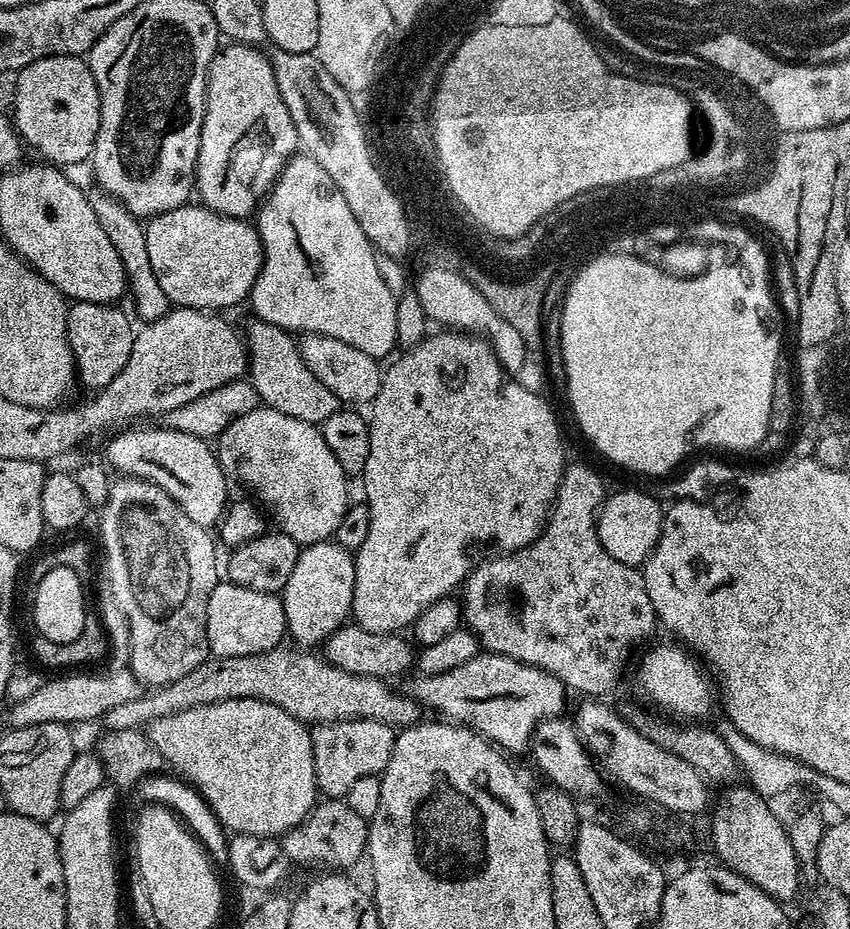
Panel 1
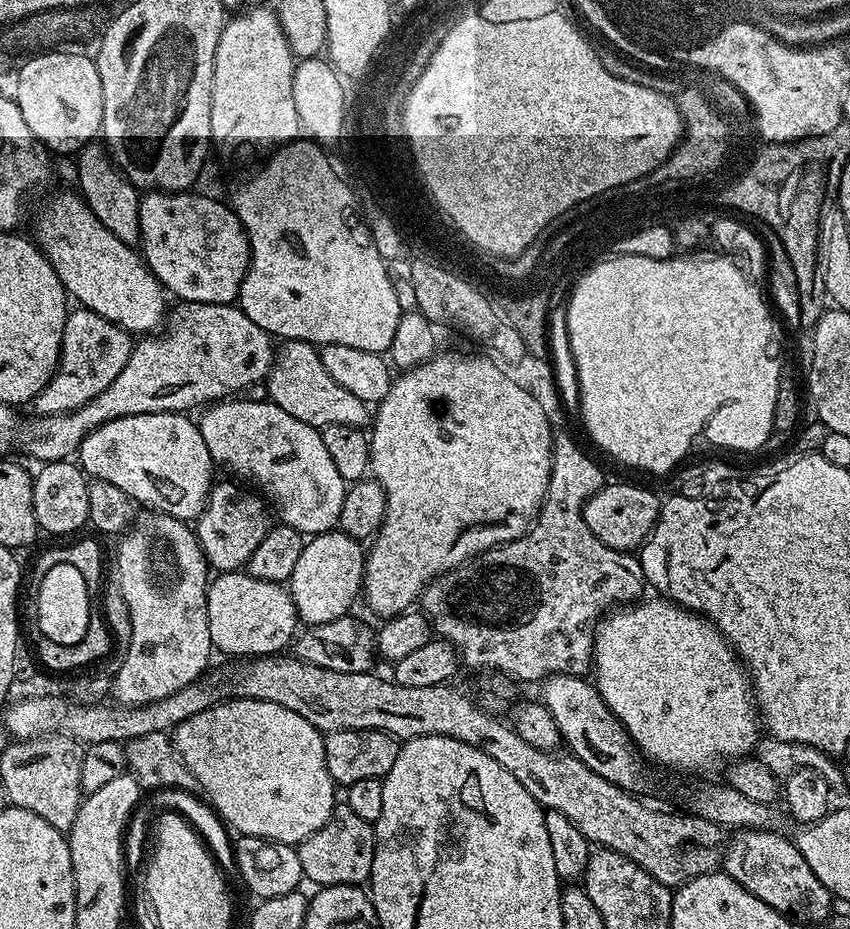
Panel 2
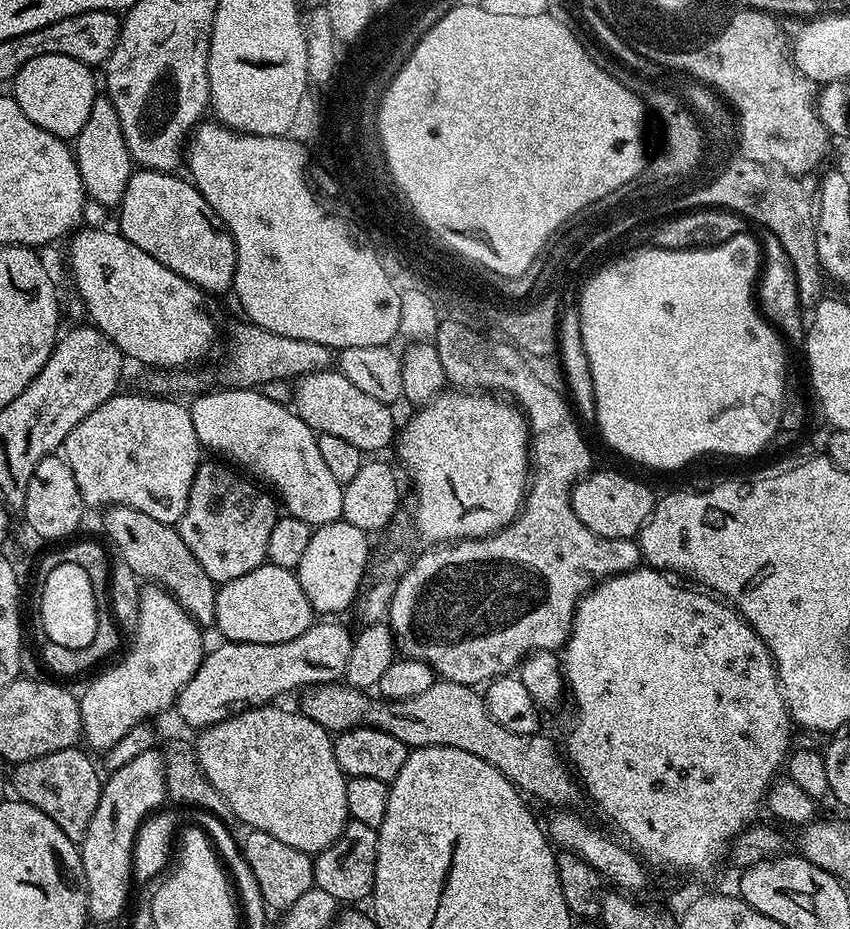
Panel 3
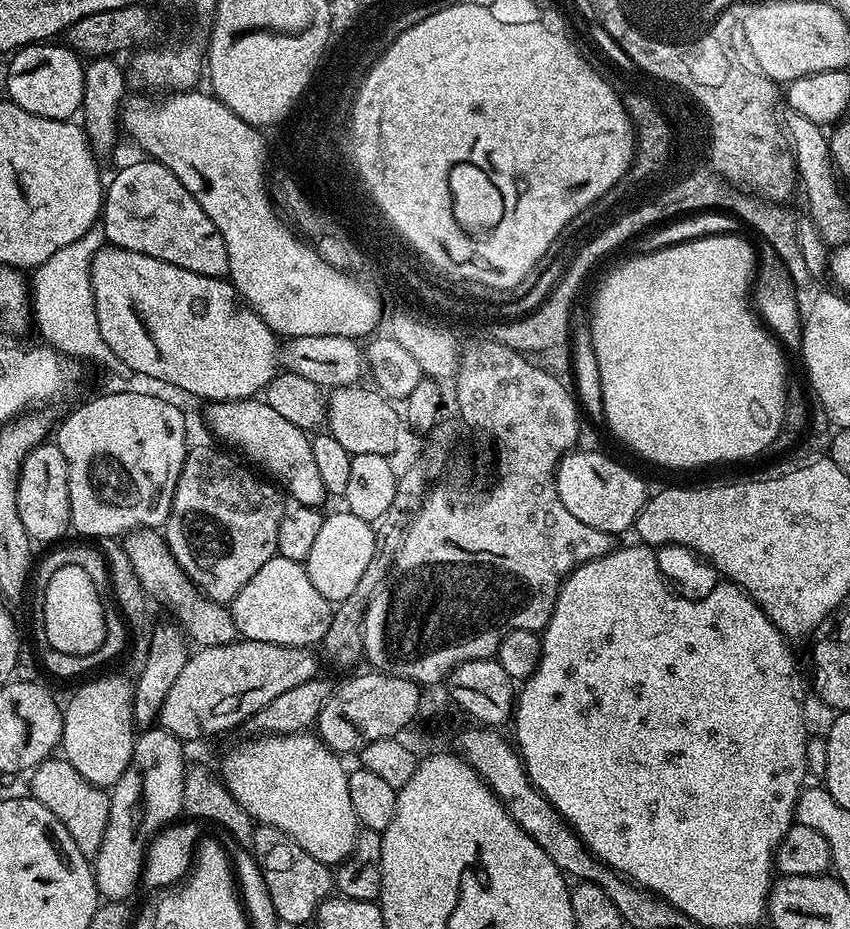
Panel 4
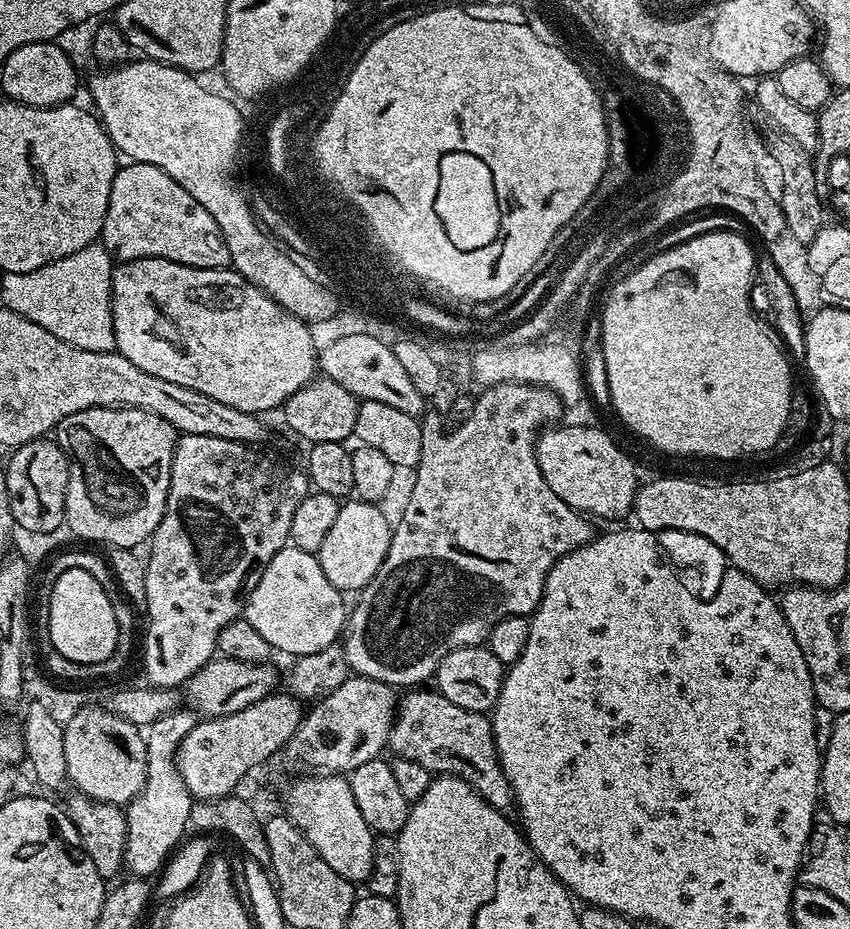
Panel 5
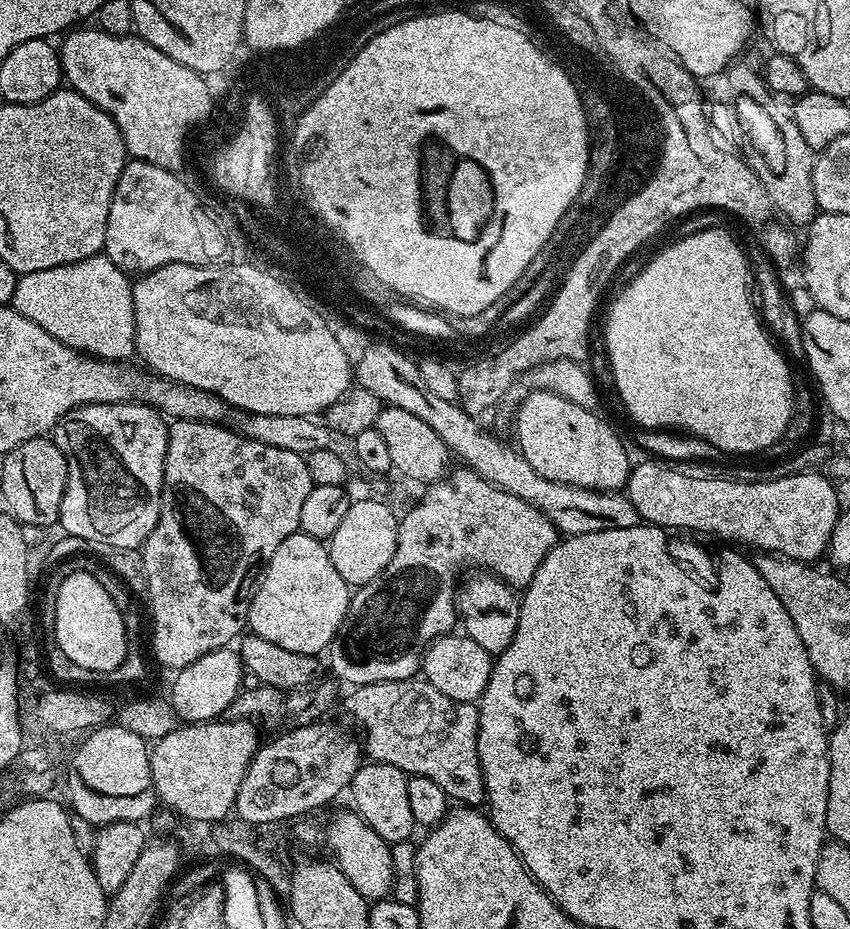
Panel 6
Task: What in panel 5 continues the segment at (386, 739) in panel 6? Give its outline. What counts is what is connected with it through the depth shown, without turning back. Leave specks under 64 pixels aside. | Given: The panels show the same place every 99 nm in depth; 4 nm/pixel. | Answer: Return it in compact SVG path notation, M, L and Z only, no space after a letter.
M408 690L405 691L408 692L405 696L399 697L392 722L392 733L388 735L388 748L396 751L395 755L399 759L418 762L418 766L422 766L427 772L442 776L456 776L464 780L495 812L511 813L514 808L512 787L496 753L491 719L485 713L454 706L454 702L450 702L450 698L446 698L438 690L420 691L424 690Z

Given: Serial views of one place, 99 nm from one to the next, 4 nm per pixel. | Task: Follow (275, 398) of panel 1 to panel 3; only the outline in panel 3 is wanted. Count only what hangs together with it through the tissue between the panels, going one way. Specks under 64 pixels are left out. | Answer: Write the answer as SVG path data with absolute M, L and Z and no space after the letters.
M338 370L311 372L299 377L292 389L292 404L296 416L302 418L302 422L306 422L306 426L310 426L313 432L346 438L346 442L354 442L354 446L358 446L358 450L365 454L380 454L391 440L393 443L394 433L398 428L398 424L392 421L393 409L389 405L378 402L378 398L370 398L370 394L362 394L362 390L358 390L358 386L354 386L354 382L350 382L350 378L346 378Z

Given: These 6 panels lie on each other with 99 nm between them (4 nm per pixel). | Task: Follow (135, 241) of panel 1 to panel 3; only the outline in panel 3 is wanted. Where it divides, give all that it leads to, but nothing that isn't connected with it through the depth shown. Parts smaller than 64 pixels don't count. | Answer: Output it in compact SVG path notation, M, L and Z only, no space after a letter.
M97 95L94 106L90 106L90 118L86 118L86 126L82 126L80 133L74 137L74 155L87 199L102 202L110 210L115 209L126 194L126 186L134 171L134 161L122 134L122 122L118 122L118 110L114 110L107 95Z

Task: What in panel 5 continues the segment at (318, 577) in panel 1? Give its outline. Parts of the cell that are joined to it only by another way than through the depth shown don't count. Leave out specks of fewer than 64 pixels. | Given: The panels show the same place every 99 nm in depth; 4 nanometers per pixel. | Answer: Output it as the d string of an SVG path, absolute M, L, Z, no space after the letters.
M359 498L341 503L338 518L334 526L330 526L318 553L322 574L330 578L330 586L334 586L342 594L356 594L365 588L378 574L386 558L392 541L392 529L390 520L388 524L383 510L375 503Z

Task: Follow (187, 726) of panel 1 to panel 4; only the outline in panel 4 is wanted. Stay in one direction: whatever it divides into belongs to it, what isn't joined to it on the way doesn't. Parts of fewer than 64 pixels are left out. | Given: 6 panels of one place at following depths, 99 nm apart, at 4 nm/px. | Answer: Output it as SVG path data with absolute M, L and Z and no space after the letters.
M291 732L285 736L260 734L256 740L244 740L224 756L224 765L218 768L230 794L246 809L253 821L268 824L282 830L291 840L298 842L306 854L318 858L318 862L329 866L341 864L354 850L358 825L354 806L350 806L349 769L339 755L325 746L319 735L307 732Z

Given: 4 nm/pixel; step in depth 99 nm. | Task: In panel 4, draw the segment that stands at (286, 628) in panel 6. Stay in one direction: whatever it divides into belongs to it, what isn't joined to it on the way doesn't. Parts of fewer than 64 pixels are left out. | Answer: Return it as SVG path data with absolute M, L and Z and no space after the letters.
M274 555L230 601L237 633L245 640L270 642L291 648L312 648L324 639L332 621L333 605L318 594L301 561Z

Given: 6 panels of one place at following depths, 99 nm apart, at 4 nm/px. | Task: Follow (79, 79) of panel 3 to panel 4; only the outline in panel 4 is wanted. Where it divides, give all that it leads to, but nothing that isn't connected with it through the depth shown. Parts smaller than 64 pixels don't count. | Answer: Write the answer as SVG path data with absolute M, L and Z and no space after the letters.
M56 43L25 44L9 59L7 99L42 118L72 120L84 107L84 64L71 47Z

